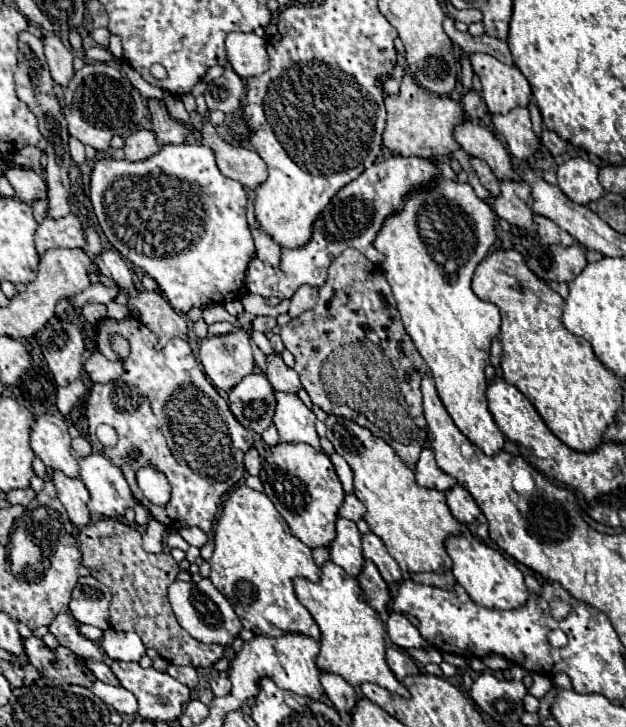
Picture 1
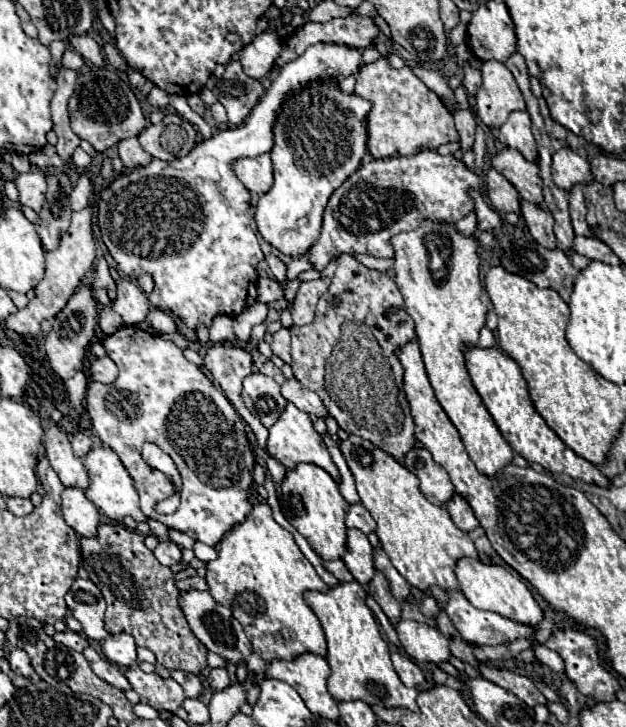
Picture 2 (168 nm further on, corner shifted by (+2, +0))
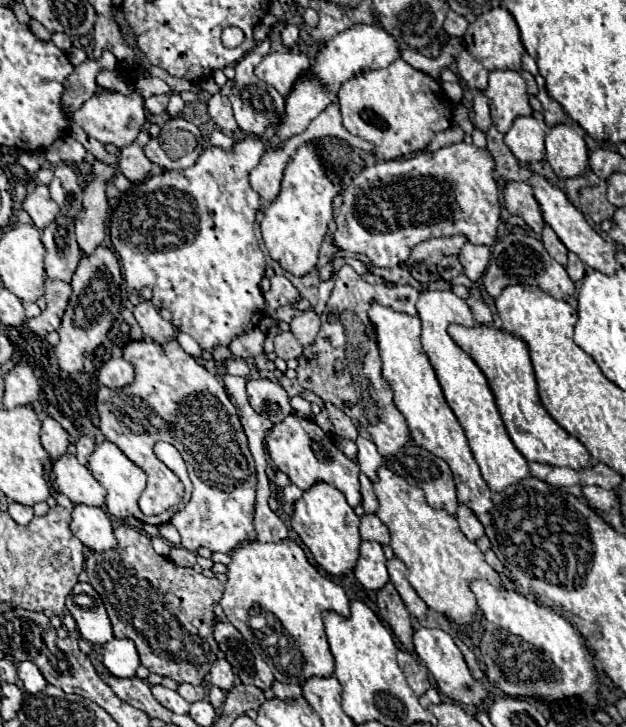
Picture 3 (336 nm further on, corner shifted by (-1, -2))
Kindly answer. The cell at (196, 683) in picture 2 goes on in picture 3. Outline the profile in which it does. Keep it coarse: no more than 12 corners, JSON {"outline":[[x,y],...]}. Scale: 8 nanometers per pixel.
{"outline":[[180,684],[178,694],[188,702],[206,698],[204,686]]}

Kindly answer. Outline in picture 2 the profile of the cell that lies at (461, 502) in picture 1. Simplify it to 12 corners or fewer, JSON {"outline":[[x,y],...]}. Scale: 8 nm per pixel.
{"outline":[[459,494],[447,506],[459,530],[479,526],[471,506]]}

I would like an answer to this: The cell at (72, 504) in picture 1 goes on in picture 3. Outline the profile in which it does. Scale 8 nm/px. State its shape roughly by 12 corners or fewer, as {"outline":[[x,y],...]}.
{"outline":[[76,504],[72,534],[90,550],[116,546],[112,522],[98,506]]}

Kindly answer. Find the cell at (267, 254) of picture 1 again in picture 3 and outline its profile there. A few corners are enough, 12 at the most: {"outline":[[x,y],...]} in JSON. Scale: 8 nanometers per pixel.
{"outline":[[272,276],[266,314],[294,304],[298,290],[286,276]]}

